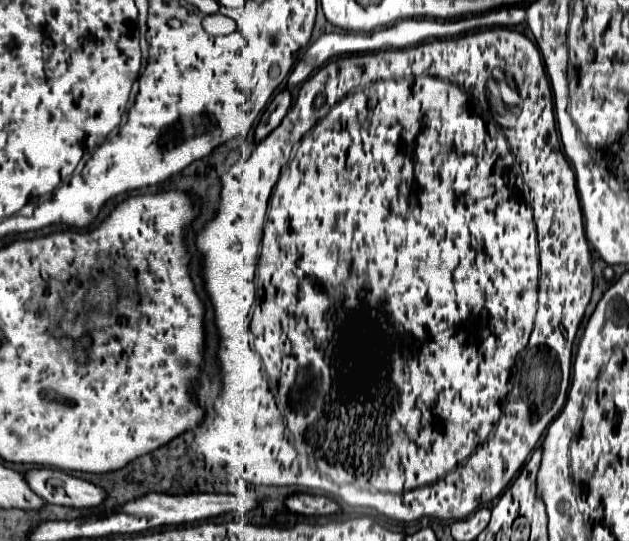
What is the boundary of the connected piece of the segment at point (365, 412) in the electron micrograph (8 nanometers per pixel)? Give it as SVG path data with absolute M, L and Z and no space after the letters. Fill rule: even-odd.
M493 27L459 37L432 39L419 47L403 51L377 51L371 55L341 57L327 63L311 79L307 79L299 87L295 101L297 103L293 103L283 123L255 147L251 157L238 160L221 177L219 211L211 221L203 225L203 229L195 237L197 251L201 253L203 287L210 296L215 310L215 325L219 333L217 365L221 369L223 379L221 389L217 393L215 411L206 411L206 407L203 407L205 425L201 425L201 429L195 431L191 447L199 455L203 455L207 463L221 463L229 473L243 477L251 485L299 485L309 489L331 491L335 489L335 485L347 483L357 489L375 493L371 495L371 507L375 507L381 515L389 519L397 521L415 521L421 517L435 517L441 521L465 519L481 503L491 503L495 497L499 497L499 493L513 481L513 477L525 465L531 451L537 447L537 441L541 439L545 427L563 409L569 385L571 347L577 327L583 319L585 307L591 299L594 285L592 256L583 229L583 215L575 189L575 173L567 163L565 155L559 151L561 143L558 130L555 129L551 87L545 75L539 48L522 32L509 27ZM495 67L509 69L511 77L515 79L517 91L523 97L523 109L519 121L515 123L515 127L505 129L505 135L499 131L495 121L485 121L481 117L481 108L483 110L489 108L484 89ZM297 141L301 141L301 145L291 163L287 163L291 147ZM523 179L531 189L531 203ZM251 347L255 347L255 351L259 353L263 361L261 365L257 365L259 363L257 355L255 359L251 359ZM523 349L525 349L523 379L515 387L517 395L511 395L509 373L511 367L515 365L517 355ZM493 427L495 433L491 439L487 439Z

